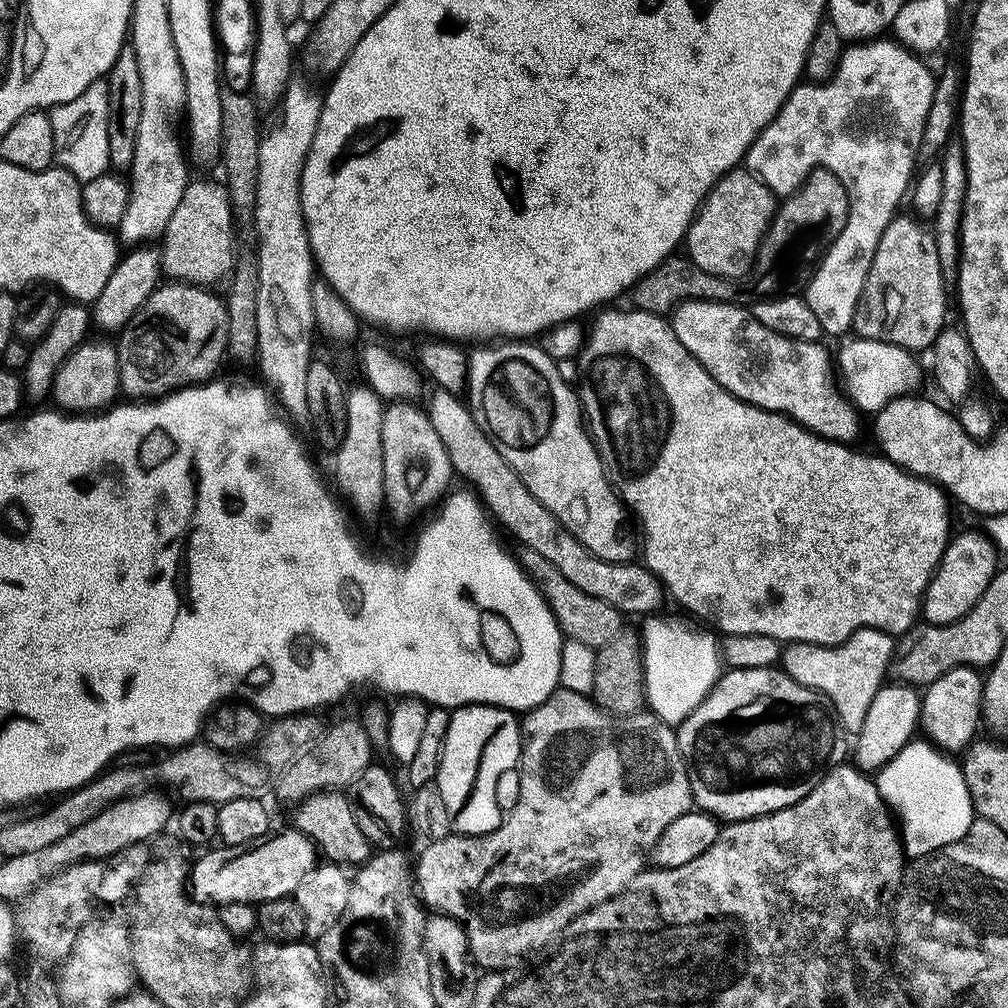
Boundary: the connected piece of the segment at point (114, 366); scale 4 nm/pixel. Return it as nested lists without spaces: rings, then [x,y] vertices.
[[[89,339],[69,355],[68,361],[58,370],[54,378],[51,399],[56,400],[55,407],[69,414],[99,414],[115,405],[121,399],[119,374],[119,351],[115,343],[108,340]]]

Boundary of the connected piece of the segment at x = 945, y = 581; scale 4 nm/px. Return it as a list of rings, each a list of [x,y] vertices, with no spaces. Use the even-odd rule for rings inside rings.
[[[966,532],[959,536],[949,543],[942,562],[932,581],[928,583],[927,592],[924,593],[922,616],[923,619],[928,619],[925,621],[932,626],[957,624],[966,614],[970,614],[976,609],[981,596],[986,594],[998,571],[998,549],[987,535],[979,536],[976,532]]]

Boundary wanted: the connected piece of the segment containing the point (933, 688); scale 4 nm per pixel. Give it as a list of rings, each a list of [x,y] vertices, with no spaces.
[[[955,668],[954,670],[950,670],[941,680],[935,680],[930,687],[923,693],[922,696],[922,728],[923,731],[928,731],[927,739],[931,741],[933,745],[937,749],[943,750],[945,753],[948,754],[956,754],[952,752],[960,752],[963,753],[965,750],[973,747],[974,741],[977,739],[976,731],[979,730],[979,728],[982,728],[982,709],[984,706],[984,682],[985,677],[981,675],[977,669],[974,668]]]

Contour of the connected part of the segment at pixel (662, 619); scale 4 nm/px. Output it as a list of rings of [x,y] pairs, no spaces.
[[[653,614],[643,621],[646,704],[651,715],[659,716],[665,722],[682,722],[694,714],[694,710],[698,710],[698,706],[702,706],[704,699],[716,689],[722,675],[722,648],[718,642],[716,645],[715,638],[711,636],[713,633],[707,627],[664,615]]]

